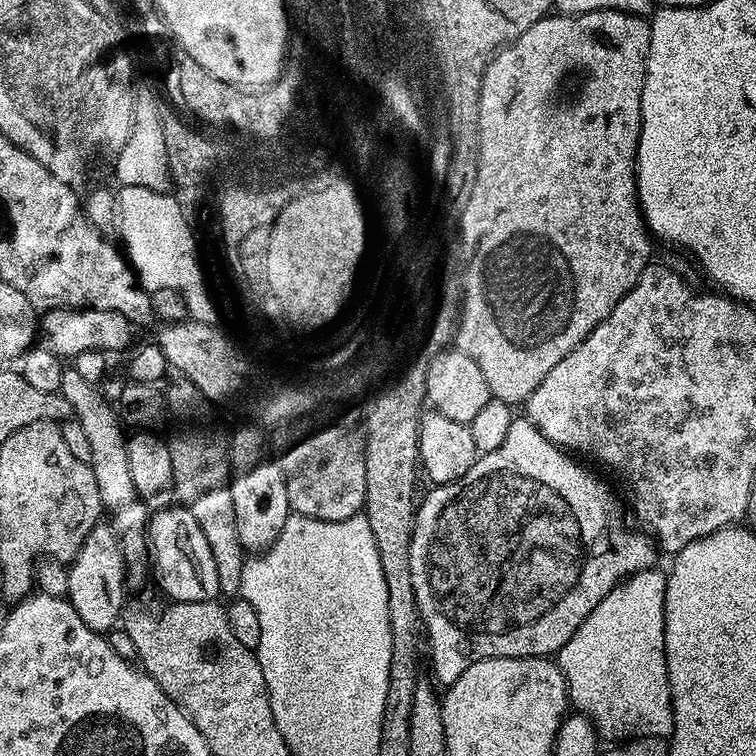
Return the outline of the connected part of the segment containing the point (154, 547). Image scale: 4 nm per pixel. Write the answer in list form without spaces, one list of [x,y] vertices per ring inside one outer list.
[[[173,506],[151,513],[146,535],[150,549],[151,575],[156,575],[156,584],[168,595],[169,601],[177,604],[206,602],[216,600],[221,595],[210,546],[190,510]]]

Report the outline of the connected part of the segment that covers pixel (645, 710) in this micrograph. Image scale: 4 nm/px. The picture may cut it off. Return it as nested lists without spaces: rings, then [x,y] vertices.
[[[655,567],[635,572],[610,590],[554,659],[568,687],[571,707],[591,720],[608,742],[671,737],[672,695],[664,653],[666,576]]]

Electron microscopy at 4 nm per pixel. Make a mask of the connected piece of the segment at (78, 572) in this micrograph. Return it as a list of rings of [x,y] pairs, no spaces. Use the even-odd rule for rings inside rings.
[[[101,522],[90,530],[82,550],[67,565],[68,594],[67,599],[78,610],[78,618],[90,626],[90,630],[107,634],[121,623],[122,613],[126,607],[124,600],[124,580],[126,569],[124,555],[120,549],[120,537],[116,535],[111,523]]]

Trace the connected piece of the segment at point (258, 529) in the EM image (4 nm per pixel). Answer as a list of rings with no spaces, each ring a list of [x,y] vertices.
[[[264,460],[261,464],[252,464],[235,473],[232,477],[232,497],[234,498],[234,522],[238,522],[238,538],[242,542],[245,553],[263,554],[272,547],[272,544],[282,534],[282,526],[286,526],[290,509],[286,498],[286,482],[284,470],[279,463],[271,464]]]

